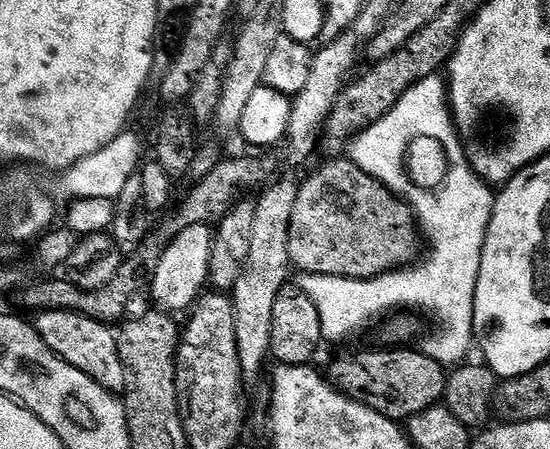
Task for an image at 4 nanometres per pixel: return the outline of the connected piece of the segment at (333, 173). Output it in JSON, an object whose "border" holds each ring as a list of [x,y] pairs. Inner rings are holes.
{"border":[[[332,158],[329,163],[322,164],[305,183],[299,184],[289,221],[289,264],[305,275],[337,275],[343,279],[372,279],[375,275],[411,264],[417,258],[417,232],[414,230],[411,207],[374,177],[366,174],[351,158]]]}

